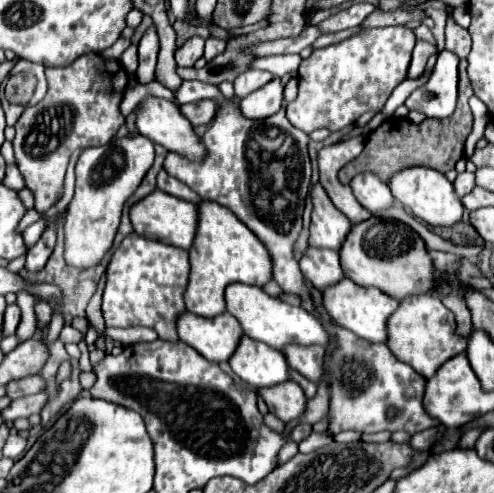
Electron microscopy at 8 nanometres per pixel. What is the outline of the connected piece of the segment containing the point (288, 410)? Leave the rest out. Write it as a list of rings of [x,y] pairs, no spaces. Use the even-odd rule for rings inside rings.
[[[292,382],[292,384],[280,384],[280,388],[266,388],[266,390],[258,390],[264,398],[264,402],[268,404],[270,412],[276,414],[282,422],[292,422],[302,418],[302,414],[306,412],[306,396],[304,390]]]

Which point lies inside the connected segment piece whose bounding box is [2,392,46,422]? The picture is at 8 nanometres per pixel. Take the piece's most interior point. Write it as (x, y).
(27, 405)

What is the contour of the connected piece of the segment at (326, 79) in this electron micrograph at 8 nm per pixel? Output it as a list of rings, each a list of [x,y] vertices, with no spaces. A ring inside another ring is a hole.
[[[388,26],[388,28],[362,30],[360,34],[348,38],[344,42],[314,50],[312,56],[302,60],[302,64],[300,64],[298,96],[286,108],[288,120],[306,134],[310,134],[318,128],[328,128],[330,132],[336,132],[336,130],[342,130],[342,128],[354,124],[364,112],[372,112],[372,110],[380,112],[384,108],[388,96],[392,94],[392,90],[406,78],[414,44],[416,44],[416,38],[414,38],[412,30],[408,30],[404,26]]]

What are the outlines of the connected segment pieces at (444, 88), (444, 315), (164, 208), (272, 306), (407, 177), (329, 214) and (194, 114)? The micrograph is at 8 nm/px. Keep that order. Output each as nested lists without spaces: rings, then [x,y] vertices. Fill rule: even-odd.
[[[444,50],[436,60],[430,80],[406,98],[406,108],[422,112],[428,118],[450,118],[456,108],[456,98],[458,98],[458,56]]]
[[[432,294],[414,298],[408,296],[408,300],[402,300],[398,310],[388,320],[388,332],[388,348],[394,356],[410,364],[424,378],[432,378],[446,360],[464,352],[468,344],[468,340],[456,332],[454,314]]]
[[[156,190],[130,208],[130,220],[136,234],[148,236],[152,240],[160,240],[162,244],[172,244],[188,250],[198,230],[198,206],[186,200],[180,200],[176,196],[170,196],[162,190]]]
[[[230,284],[226,288],[226,310],[240,322],[248,338],[264,342],[274,350],[284,350],[290,344],[328,346],[328,334],[314,314],[302,306],[282,302],[280,298],[266,294],[262,288],[252,288],[248,284]]]
[[[424,166],[406,168],[404,172],[398,172],[398,176],[392,176],[388,186],[390,186],[396,202],[400,202],[416,218],[424,220],[430,226],[450,228],[450,226],[454,226],[456,222],[462,220],[464,206],[462,206],[462,200],[454,192],[454,184],[448,182],[448,178],[440,172],[436,172],[436,170],[430,170],[430,168],[424,168]]]
[[[320,184],[312,186],[312,202],[314,210],[310,224],[310,246],[338,252],[352,228],[352,222],[332,204]]]
[[[204,100],[204,102],[196,102],[196,104],[184,104],[184,106],[180,106],[180,112],[190,120],[190,124],[194,128],[208,126],[216,114],[216,104],[212,104],[212,100]]]

